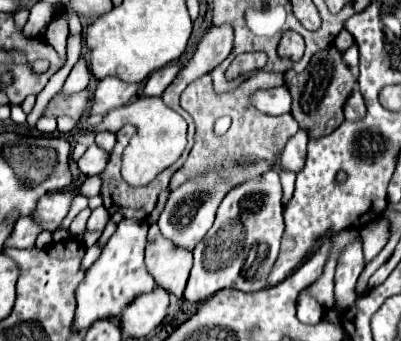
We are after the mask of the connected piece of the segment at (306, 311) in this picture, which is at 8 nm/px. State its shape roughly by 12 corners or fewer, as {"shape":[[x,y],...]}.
{"shape":[[310,292],[296,298],[298,318],[316,324],[322,316],[320,302]]}

